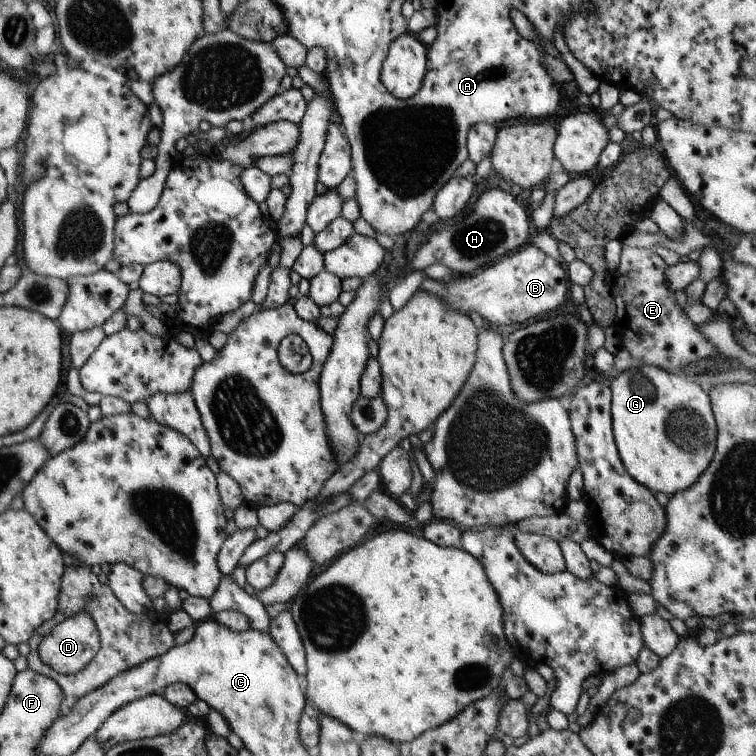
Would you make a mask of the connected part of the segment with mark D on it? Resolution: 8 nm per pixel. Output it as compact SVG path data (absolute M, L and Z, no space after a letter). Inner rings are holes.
M77 612L75 616L57 624L39 642L38 655L45 665L58 674L75 674L81 668L85 668L85 664L89 664L89 660L97 650L99 650L99 636L91 616L87 616L87 612Z

